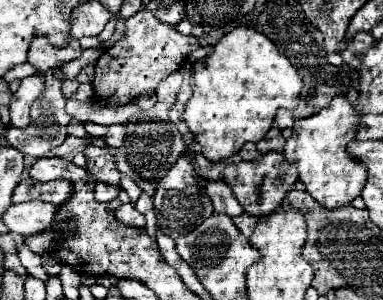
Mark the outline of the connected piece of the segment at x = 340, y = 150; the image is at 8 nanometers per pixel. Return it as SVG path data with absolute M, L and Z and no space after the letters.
M335 95L331 103L311 117L297 119L293 125L293 135L287 139L283 155L297 163L299 179L305 183L307 191L327 209L349 205L363 189L367 179L367 167L347 151L347 143L355 139L361 123L361 109L351 103L347 95Z

